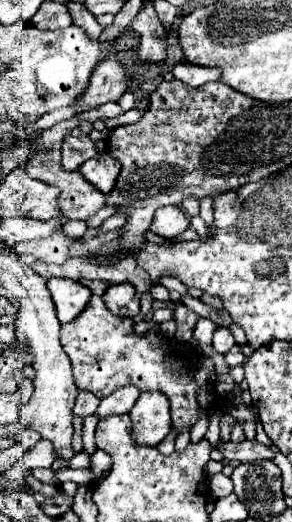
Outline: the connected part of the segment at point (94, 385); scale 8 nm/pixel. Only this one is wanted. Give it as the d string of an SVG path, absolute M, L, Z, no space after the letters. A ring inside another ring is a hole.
M92 296L92 302L88 302L88 310L84 310L84 314L76 318L76 322L62 326L60 344L72 362L74 382L78 390L86 390L98 398L106 398L116 388L134 384L136 388L140 388L140 392L158 390L168 396L172 412L172 430L176 434L180 434L184 428L192 428L198 420L200 402L196 400L196 394L200 386L194 380L194 372L200 368L200 358L190 344L166 336L162 336L160 342L152 342L146 332L134 332L132 318L112 316L100 296ZM168 356L174 356L178 360L176 368L166 366Z

